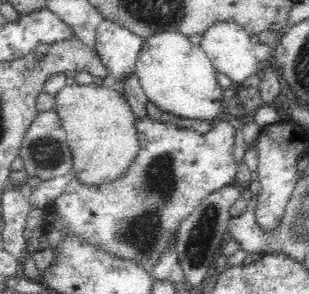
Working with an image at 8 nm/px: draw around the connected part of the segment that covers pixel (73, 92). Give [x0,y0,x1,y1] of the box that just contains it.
[53,82,140,186]

